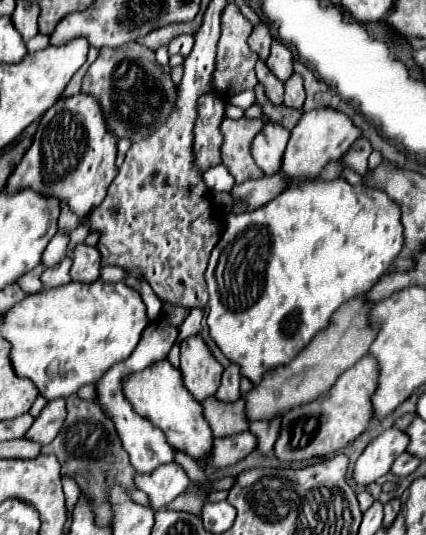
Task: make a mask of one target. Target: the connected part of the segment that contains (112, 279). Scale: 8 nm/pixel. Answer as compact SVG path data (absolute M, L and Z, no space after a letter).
M112 265L102 267L100 269L100 279L106 281L106 283L116 283L116 281L122 279L122 271L124 271L122 267L112 267Z

